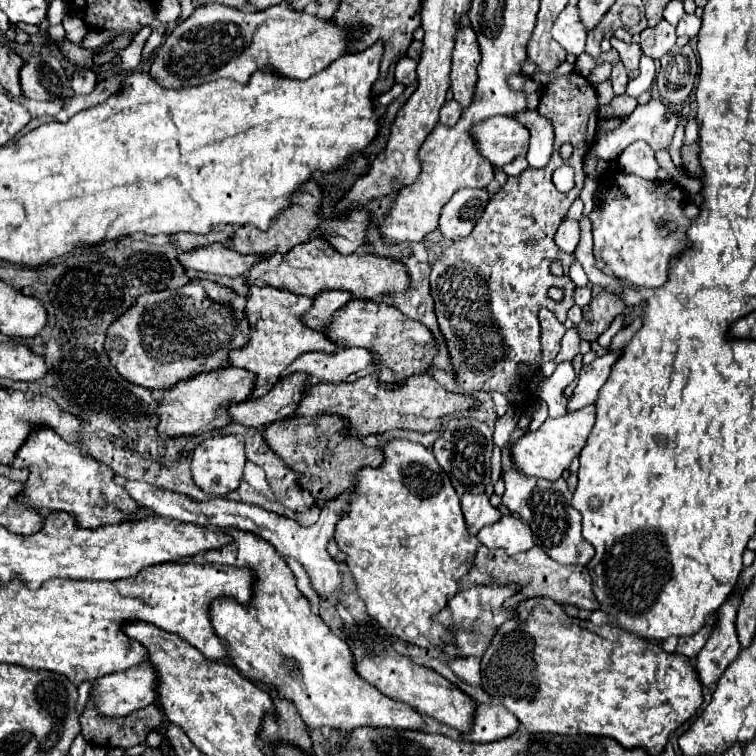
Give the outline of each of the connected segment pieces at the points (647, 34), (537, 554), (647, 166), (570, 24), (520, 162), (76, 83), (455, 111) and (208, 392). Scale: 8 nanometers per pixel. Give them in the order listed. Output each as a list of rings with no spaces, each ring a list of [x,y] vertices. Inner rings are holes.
[[[660,20],[654,28],[646,28],[640,34],[640,48],[652,60],[662,58],[676,44],[676,28],[666,20]]]
[[[480,546],[476,550],[472,568],[468,570],[466,576],[460,578],[458,588],[470,588],[470,586],[482,586],[482,584],[516,584],[520,586],[520,590],[504,604],[504,608],[516,606],[522,600],[528,598],[536,598],[536,596],[548,596],[554,602],[558,602],[560,606],[572,604],[578,608],[586,608],[586,610],[598,610],[596,598],[592,596],[592,588],[590,588],[590,576],[586,566],[574,564],[574,566],[562,566],[556,564],[542,548],[530,548],[526,552],[520,552],[516,556],[506,556],[502,550],[488,550],[484,546]]]
[[[634,142],[630,144],[620,156],[618,156],[618,166],[624,172],[632,172],[644,180],[656,180],[658,172],[658,162],[654,158],[654,150],[648,148],[644,142]]]
[[[568,4],[556,18],[554,26],[552,26],[552,38],[570,54],[580,56],[584,52],[584,44],[586,44],[586,32],[584,32],[584,24],[580,24],[580,16],[578,16],[578,8],[576,4]]]
[[[518,156],[518,158],[514,158],[510,164],[506,164],[502,170],[508,174],[508,176],[518,176],[520,172],[524,172],[524,168],[528,166],[528,162],[526,162],[526,158],[524,156]]]
[[[78,70],[72,76],[72,90],[74,94],[90,94],[96,86],[96,74],[92,70]]]
[[[450,100],[442,106],[440,110],[440,124],[444,126],[454,126],[458,122],[458,118],[462,116],[462,106],[456,100]]]
[[[228,366],[212,372],[202,372],[198,376],[180,380],[172,388],[164,392],[164,396],[158,400],[158,426],[156,430],[160,432],[160,438],[178,438],[178,436],[198,436],[204,432],[210,432],[214,428],[222,428],[230,424],[228,416],[228,406],[232,402],[244,402],[250,396],[254,384],[254,376],[246,370]]]

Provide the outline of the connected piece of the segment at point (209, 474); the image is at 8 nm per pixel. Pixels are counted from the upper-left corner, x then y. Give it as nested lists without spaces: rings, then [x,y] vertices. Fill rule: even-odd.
[[[228,434],[228,436],[212,436],[206,438],[192,456],[192,478],[194,484],[204,490],[206,494],[228,494],[240,486],[242,470],[246,464],[244,456],[244,438],[240,434]]]

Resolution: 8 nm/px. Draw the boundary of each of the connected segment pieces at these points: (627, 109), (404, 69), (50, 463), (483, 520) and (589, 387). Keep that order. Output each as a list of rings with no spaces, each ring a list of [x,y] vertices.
[[[628,94],[614,96],[610,104],[606,104],[606,106],[600,108],[600,118],[608,118],[608,116],[616,116],[616,114],[628,116],[636,106],[638,106],[638,100],[632,98],[632,96],[628,96]]]
[[[404,56],[398,64],[396,64],[396,70],[394,70],[394,80],[398,84],[404,84],[408,86],[410,82],[416,80],[416,62],[408,56]]]
[[[38,428],[30,432],[24,444],[18,448],[12,468],[28,468],[28,480],[24,484],[24,492],[18,492],[16,500],[34,510],[58,510],[68,512],[76,518],[78,528],[92,528],[102,524],[118,524],[128,520],[128,516],[138,508],[136,502],[124,492],[120,484],[112,480],[112,470],[96,462],[92,456],[80,454],[78,444],[64,442],[52,428]]]
[[[466,494],[462,496],[462,512],[466,520],[466,528],[470,534],[476,534],[486,524],[496,522],[502,514],[494,508],[486,494]]]
[[[614,350],[590,364],[582,366],[578,386],[574,388],[572,398],[568,400],[568,410],[578,410],[578,408],[584,408],[584,406],[590,406],[596,402],[598,390],[608,380],[610,370],[612,370],[614,362],[620,358],[620,354],[622,354],[622,350]]]

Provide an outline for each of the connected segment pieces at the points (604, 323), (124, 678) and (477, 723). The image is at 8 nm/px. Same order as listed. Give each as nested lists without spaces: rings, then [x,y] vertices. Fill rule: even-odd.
[[[608,290],[600,292],[588,306],[582,308],[584,320],[578,324],[580,338],[594,342],[604,330],[608,330],[612,320],[618,314],[622,314],[624,310],[626,310],[626,306],[616,294],[610,294]]]
[[[142,662],[128,668],[126,672],[112,672],[110,676],[102,676],[92,682],[90,698],[102,716],[128,716],[130,712],[142,710],[156,700],[156,670],[152,670],[152,664]]]
[[[476,704],[474,722],[468,732],[458,732],[458,738],[468,742],[494,742],[516,732],[520,722],[502,704]]]

